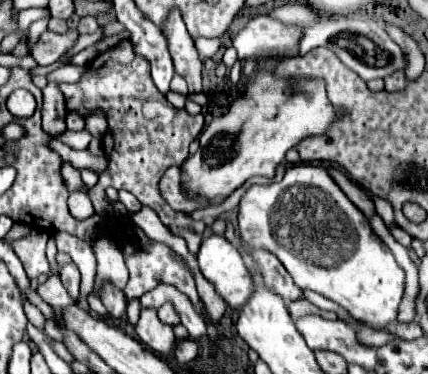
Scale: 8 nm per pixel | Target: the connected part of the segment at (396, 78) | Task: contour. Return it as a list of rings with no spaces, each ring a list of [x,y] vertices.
[[[404,71],[392,73],[384,81],[386,81],[386,91],[400,91],[400,89],[406,89],[406,85],[408,85],[408,79],[406,79]]]

